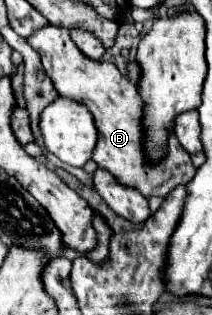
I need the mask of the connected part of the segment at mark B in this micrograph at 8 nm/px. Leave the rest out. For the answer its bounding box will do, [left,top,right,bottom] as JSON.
[28,25,196,199]

